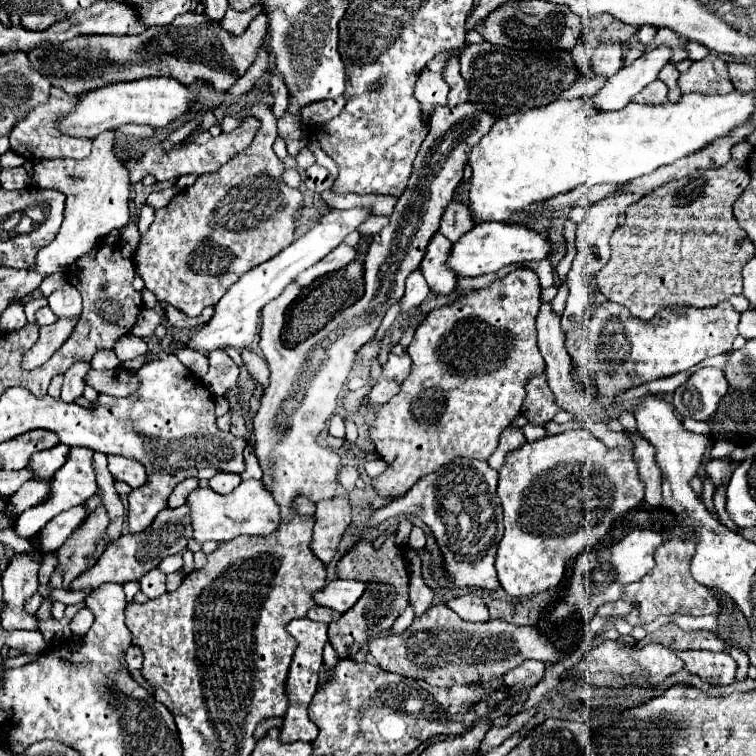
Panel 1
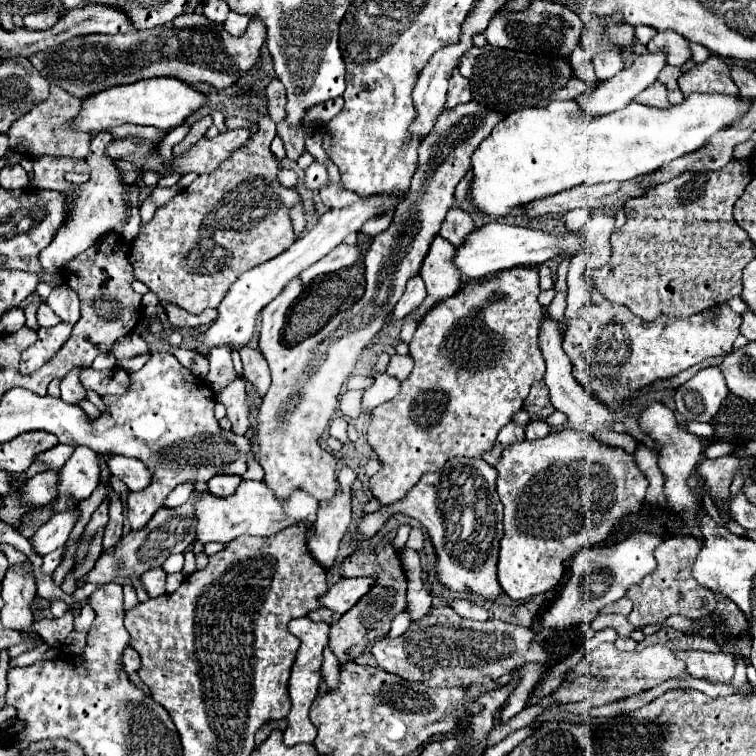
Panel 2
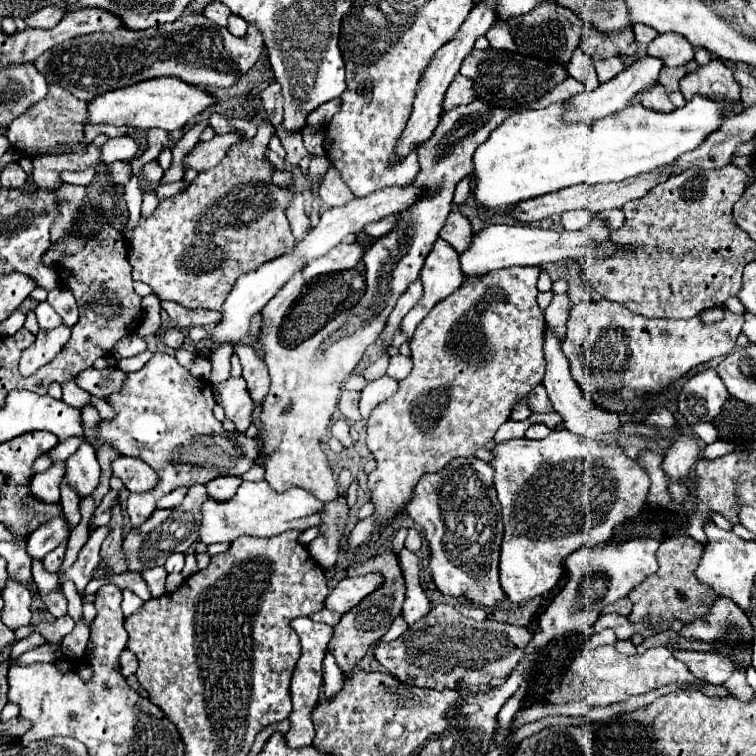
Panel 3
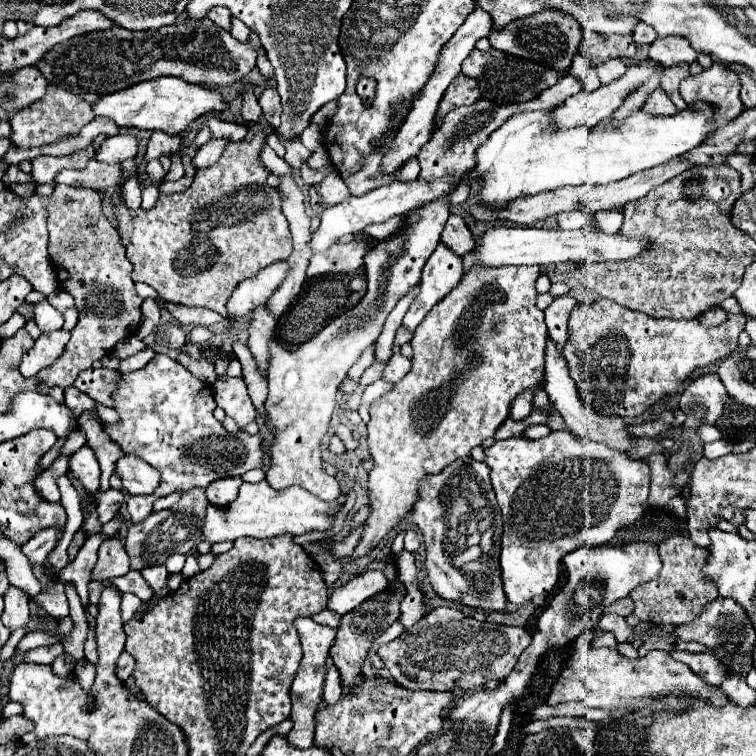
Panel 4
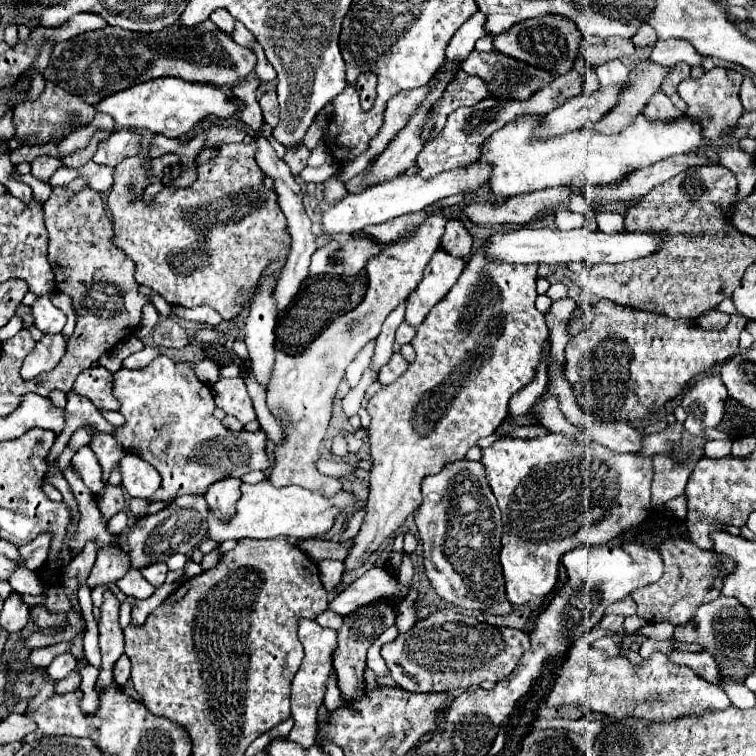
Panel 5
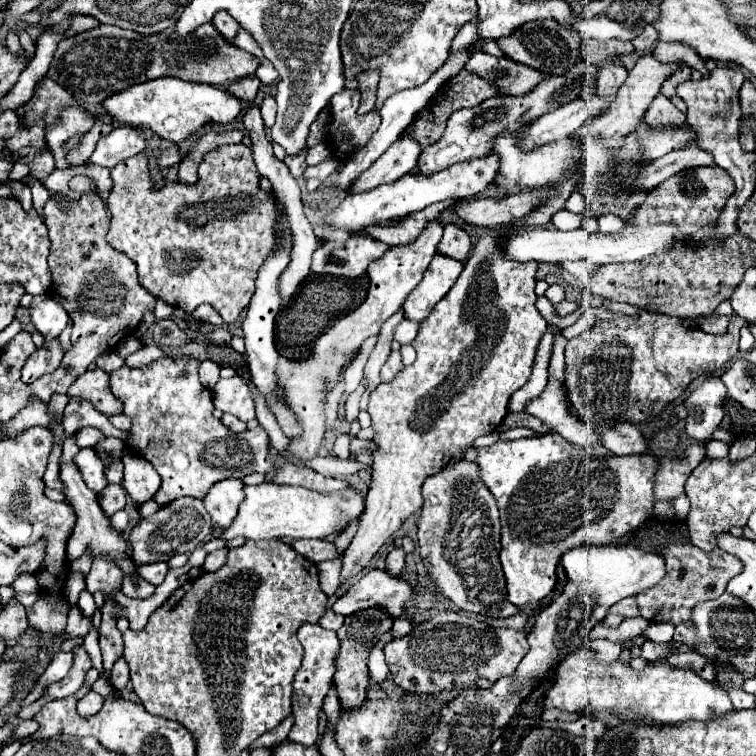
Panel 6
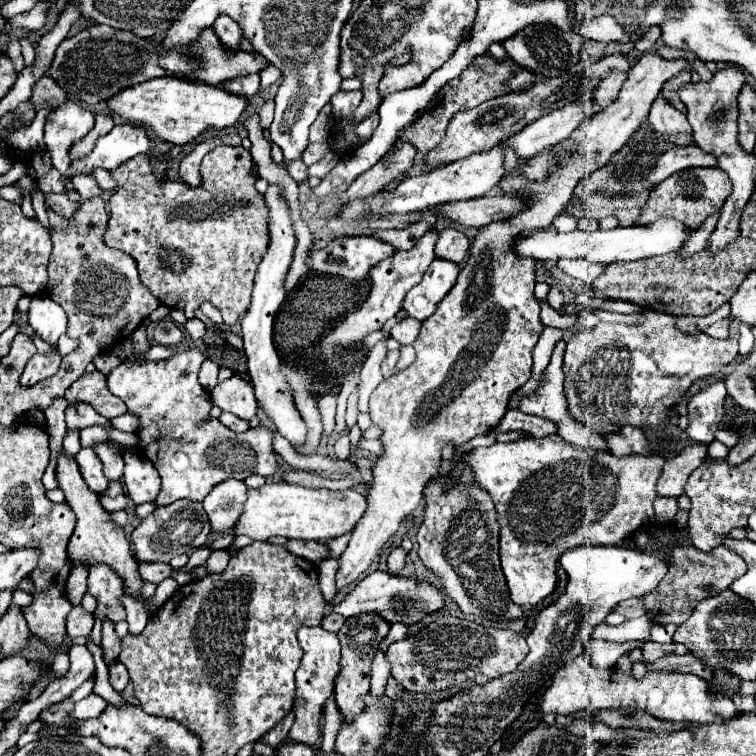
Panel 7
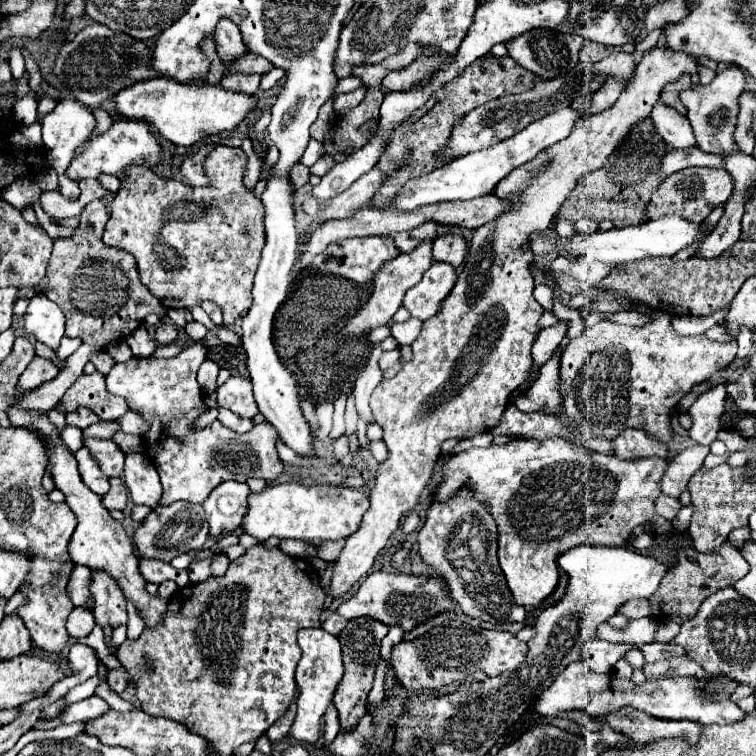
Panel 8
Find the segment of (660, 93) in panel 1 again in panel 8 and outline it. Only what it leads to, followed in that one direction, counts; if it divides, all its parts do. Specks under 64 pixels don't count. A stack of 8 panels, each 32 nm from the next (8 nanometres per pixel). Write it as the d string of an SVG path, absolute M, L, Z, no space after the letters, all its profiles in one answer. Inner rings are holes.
M658 102L652 110L652 122L656 124L656 130L660 132L664 142L674 150L686 150L696 146L696 138L692 134L688 118L680 116L676 110L664 106L662 102Z

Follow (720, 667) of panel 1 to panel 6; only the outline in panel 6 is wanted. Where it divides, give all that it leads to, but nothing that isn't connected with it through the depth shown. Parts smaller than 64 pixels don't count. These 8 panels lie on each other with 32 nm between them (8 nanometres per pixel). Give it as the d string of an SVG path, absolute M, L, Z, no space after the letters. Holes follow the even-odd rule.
M670 652L666 656L666 662L674 668L686 668L686 670L692 670L696 672L698 676L702 676L704 680L708 682L714 682L716 678L716 670L714 670L714 664L708 664L708 658L706 656L700 656L696 652L686 652L686 654L680 654L680 652Z

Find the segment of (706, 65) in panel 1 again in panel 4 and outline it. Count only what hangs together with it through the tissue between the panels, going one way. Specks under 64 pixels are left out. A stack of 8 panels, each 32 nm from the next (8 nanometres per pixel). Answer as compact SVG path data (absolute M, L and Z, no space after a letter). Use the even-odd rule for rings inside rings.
M714 64L712 68L704 70L698 76L688 76L686 80L680 82L678 92L688 106L696 102L708 102L710 106L716 108L714 110L716 126L710 128L708 136L712 136L720 126L738 118L744 110L740 102L740 78L734 70L722 64Z

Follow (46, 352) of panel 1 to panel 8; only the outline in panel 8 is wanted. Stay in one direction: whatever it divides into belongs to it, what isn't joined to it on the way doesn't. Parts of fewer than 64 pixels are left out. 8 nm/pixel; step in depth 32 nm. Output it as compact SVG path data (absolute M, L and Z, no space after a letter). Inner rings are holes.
M34 356L34 360L28 364L28 368L24 370L24 374L20 376L18 380L18 386L16 386L16 400L14 404L8 408L8 418L10 418L10 426L14 428L26 428L26 430L32 430L36 432L44 444L46 444L46 454L48 454L48 464L46 464L46 472L52 476L54 484L58 490L64 492L66 496L66 504L72 508L72 512L76 514L78 518L78 526L74 530L74 536L70 540L70 558L74 564L82 564L82 566L88 566L90 570L104 570L106 574L110 574L110 578L116 580L118 588L122 590L124 598L130 600L142 620L144 620L144 626L146 628L152 628L156 624L160 624L164 620L164 612L166 612L166 606L168 606L168 598L162 598L158 594L148 594L146 592L146 580L140 576L140 570L138 570L138 556L134 552L134 544L132 540L126 536L124 528L120 522L116 522L110 512L104 508L102 504L102 498L96 496L82 480L80 480L80 474L78 474L78 466L76 466L76 458L74 454L66 448L66 444L62 442L62 438L58 436L56 432L56 426L48 420L48 412L40 412L40 410L24 410L24 408L18 408L18 402L22 400L24 394L32 392L34 388L54 380L58 374L58 368L46 360L46 358L40 358L40 356Z

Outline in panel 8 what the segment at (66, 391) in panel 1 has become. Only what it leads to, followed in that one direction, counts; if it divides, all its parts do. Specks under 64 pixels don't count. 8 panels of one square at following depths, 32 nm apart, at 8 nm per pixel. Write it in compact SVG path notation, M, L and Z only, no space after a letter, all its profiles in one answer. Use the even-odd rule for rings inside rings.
M78 408L76 412L70 412L70 414L66 416L66 422L72 424L72 426L78 426L80 430L84 430L84 428L88 428L90 424L98 422L98 418L96 418L96 414L88 412L86 408Z

